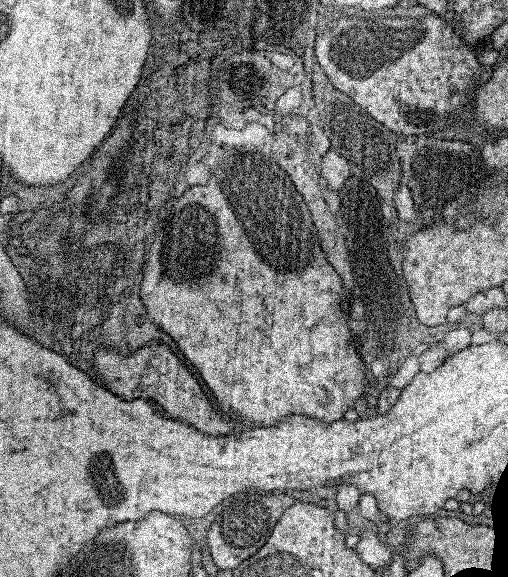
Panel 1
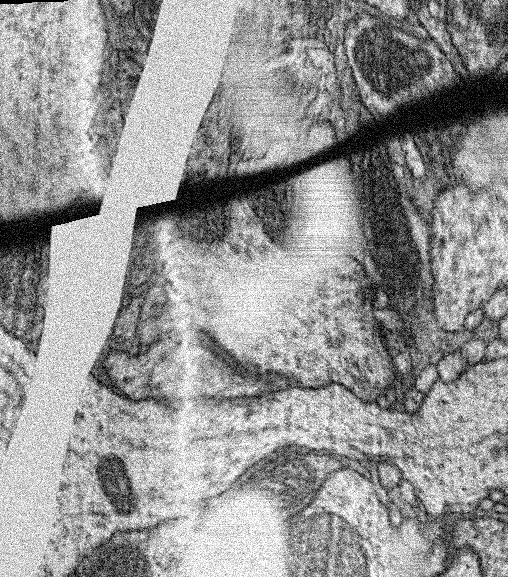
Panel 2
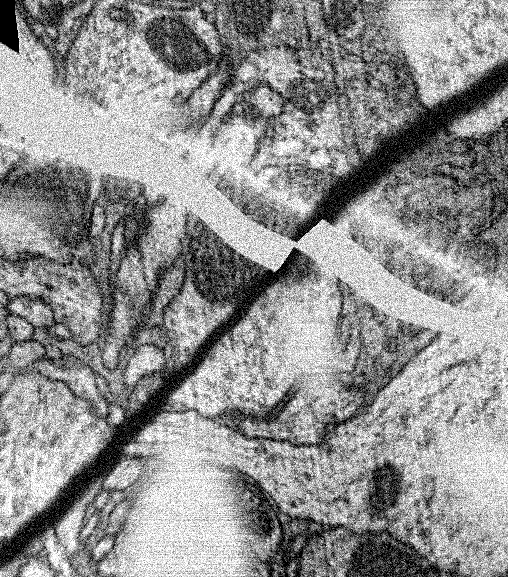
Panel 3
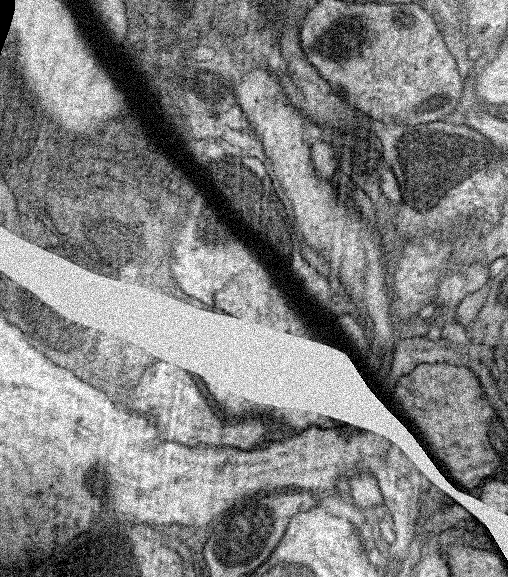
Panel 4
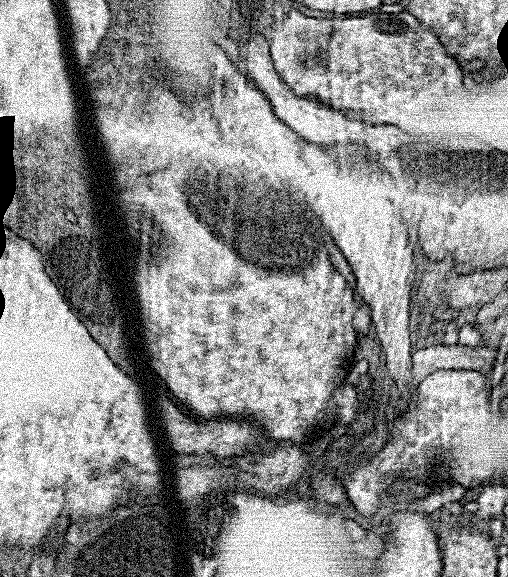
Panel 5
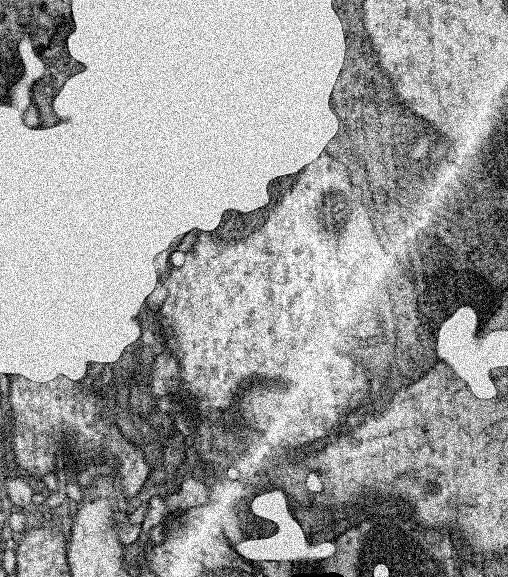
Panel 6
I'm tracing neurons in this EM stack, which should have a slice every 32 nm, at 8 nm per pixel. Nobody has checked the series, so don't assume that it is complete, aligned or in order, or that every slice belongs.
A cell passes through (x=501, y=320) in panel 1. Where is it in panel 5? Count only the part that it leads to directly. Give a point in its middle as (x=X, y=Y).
(x=489, y=313)

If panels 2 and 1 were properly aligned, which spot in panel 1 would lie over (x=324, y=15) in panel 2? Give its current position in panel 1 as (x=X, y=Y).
(x=290, y=23)

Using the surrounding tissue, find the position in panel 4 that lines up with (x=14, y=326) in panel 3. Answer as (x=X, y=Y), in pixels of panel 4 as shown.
(x=474, y=308)

